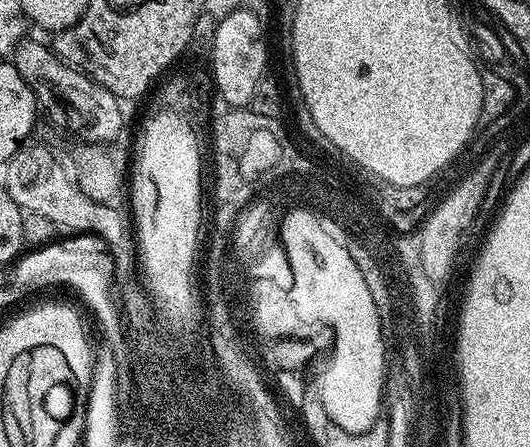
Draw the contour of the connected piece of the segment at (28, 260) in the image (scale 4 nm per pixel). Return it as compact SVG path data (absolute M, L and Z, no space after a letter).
M77 233L60 238L48 245L26 252L21 258L23 267L17 273L17 279L27 279L27 287L41 287L55 283L73 283L98 310L104 310L107 300L113 295L113 271L115 264L107 243L95 235Z

